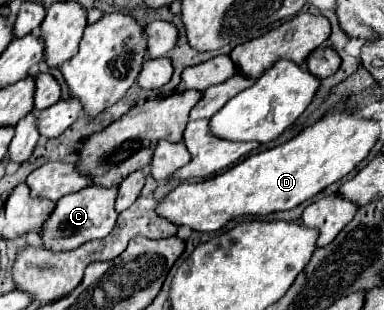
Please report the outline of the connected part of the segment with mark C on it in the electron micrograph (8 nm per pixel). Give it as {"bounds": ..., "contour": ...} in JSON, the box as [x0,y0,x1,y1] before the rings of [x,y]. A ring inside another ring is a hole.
{"bounds":[41,185,117,251],"contour":[[[89,185],[77,193],[65,195],[57,201],[53,213],[41,227],[41,245],[49,251],[71,251],[81,247],[83,243],[91,239],[101,239],[109,235],[115,227],[117,211],[115,211],[115,199],[117,199],[117,189],[103,189],[97,185]]]}

